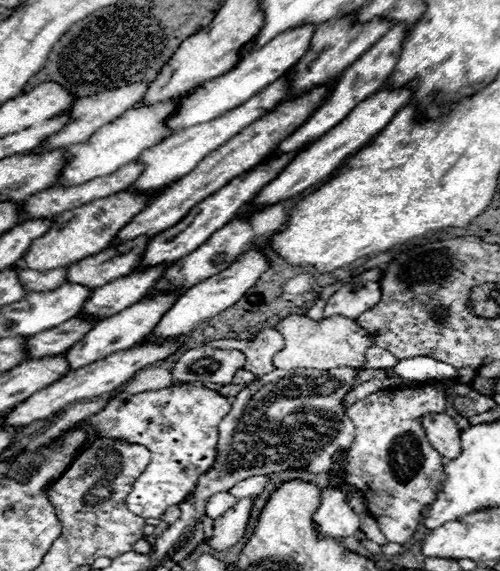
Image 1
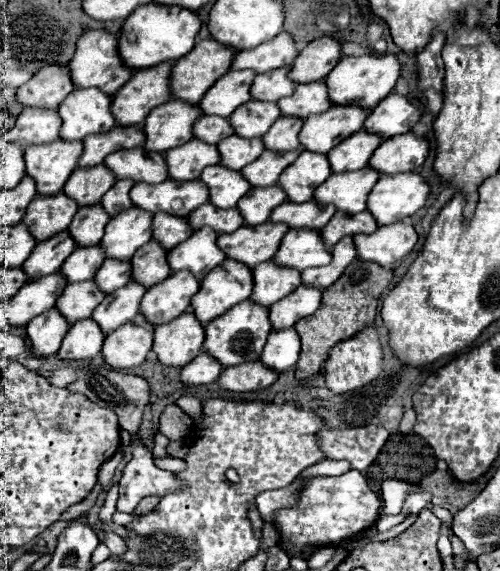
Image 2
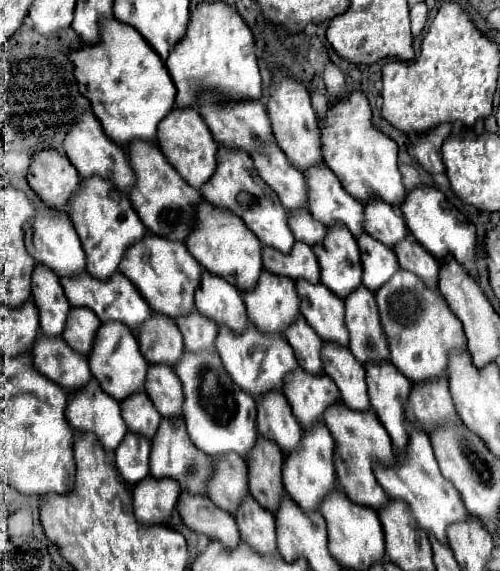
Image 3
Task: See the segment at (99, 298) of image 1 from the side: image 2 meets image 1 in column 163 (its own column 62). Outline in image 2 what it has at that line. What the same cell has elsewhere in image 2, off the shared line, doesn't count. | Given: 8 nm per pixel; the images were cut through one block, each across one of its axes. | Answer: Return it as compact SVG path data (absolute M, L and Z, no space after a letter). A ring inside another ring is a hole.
M90 246L90 248L76 248L68 262L62 266L62 274L68 282L86 282L92 280L98 268L104 262L104 250L100 246Z

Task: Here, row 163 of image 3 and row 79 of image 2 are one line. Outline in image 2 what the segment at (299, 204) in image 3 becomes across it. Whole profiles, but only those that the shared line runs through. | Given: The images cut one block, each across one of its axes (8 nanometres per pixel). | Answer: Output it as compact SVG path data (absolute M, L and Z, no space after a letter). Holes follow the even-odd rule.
M284 66L284 70L272 70L268 74L258 74L252 82L250 94L252 94L252 100L278 102L280 98L292 96L294 88L296 84L288 80L288 68Z

